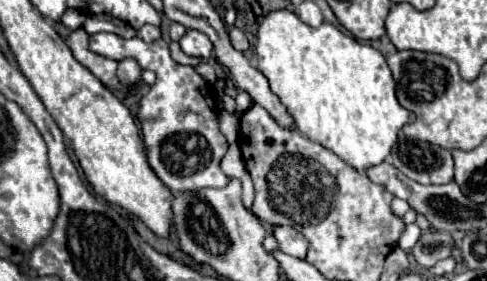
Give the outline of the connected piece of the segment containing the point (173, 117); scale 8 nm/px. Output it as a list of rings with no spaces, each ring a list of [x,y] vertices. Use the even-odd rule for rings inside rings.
[[[99,32],[89,40],[89,48],[95,54],[119,60],[133,58],[141,68],[153,70],[157,74],[151,92],[143,96],[139,120],[143,142],[147,148],[147,158],[155,174],[167,184],[173,192],[189,192],[199,188],[223,188],[229,184],[229,178],[221,170],[221,158],[227,152],[227,140],[219,130],[217,112],[213,110],[213,100],[209,98],[207,82],[197,74],[197,70],[189,70],[177,64],[171,58],[169,46],[165,40],[145,42],[141,38],[125,40],[117,34]],[[195,178],[195,188],[193,188]]]

